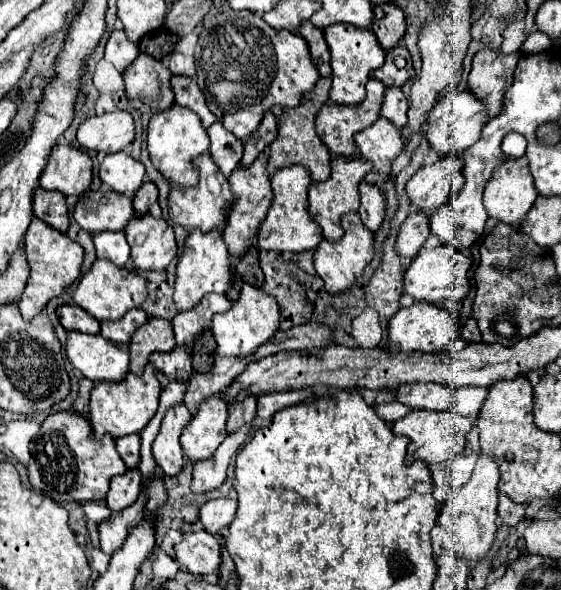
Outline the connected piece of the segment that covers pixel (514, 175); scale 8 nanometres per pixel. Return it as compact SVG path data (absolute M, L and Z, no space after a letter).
M506 155L504 163L494 169L492 179L484 187L484 207L486 207L488 215L506 225L512 225L512 227L518 227L524 221L524 217L526 217L528 209L532 207L532 203L536 201L536 197L538 197L538 191L534 187L534 179L530 175L526 157L514 159L514 157Z

